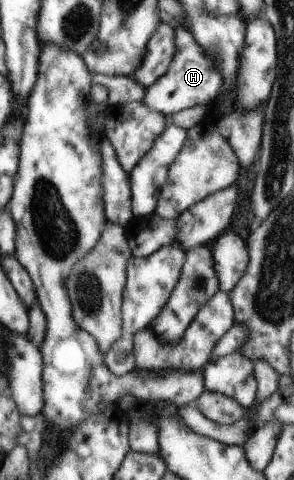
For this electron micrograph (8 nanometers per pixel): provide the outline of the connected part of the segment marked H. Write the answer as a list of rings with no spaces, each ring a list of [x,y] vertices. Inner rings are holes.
[[[180,27],[175,30],[175,55],[169,69],[157,81],[154,81],[146,90],[142,102],[154,112],[162,113],[170,119],[175,112],[184,108],[210,105],[219,96],[223,87],[223,74],[215,64],[205,55],[201,46],[196,42],[194,35]]]

